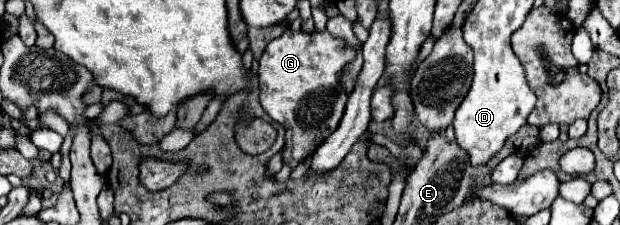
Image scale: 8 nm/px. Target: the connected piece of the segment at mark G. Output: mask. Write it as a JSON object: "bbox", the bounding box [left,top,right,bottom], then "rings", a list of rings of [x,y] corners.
{"bbox":[258,29,354,169],"rings":[[[286,29],[264,49],[258,69],[260,105],[286,129],[282,161],[292,169],[306,161],[338,127],[348,101],[348,93],[342,85],[342,69],[354,61],[354,57],[354,47],[330,37],[328,31],[306,33],[302,29]]]}

